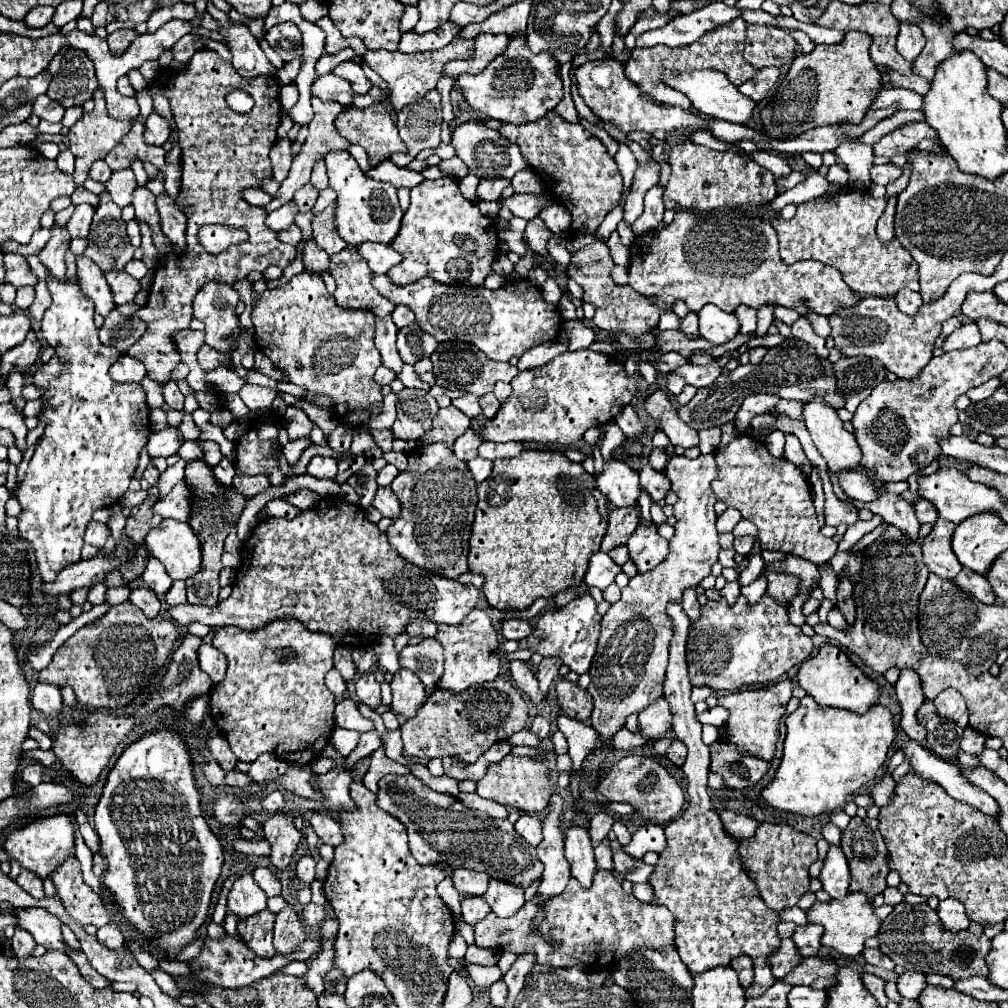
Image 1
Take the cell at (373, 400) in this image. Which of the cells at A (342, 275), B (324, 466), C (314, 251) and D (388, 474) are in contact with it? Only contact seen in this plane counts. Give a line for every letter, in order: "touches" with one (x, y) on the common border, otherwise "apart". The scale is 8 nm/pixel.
A: touches (353, 309)
B: apart
C: touches (312, 272)
D: apart

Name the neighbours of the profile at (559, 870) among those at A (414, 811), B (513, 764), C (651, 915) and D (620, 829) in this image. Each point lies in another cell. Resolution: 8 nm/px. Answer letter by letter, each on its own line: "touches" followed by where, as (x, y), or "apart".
A: touches (540, 861)
B: touches (549, 802)
C: touches (555, 895)
D: apart

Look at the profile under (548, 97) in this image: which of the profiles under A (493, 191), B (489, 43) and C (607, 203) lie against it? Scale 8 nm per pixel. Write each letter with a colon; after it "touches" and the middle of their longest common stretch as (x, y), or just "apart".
A: apart
B: touches (488, 64)
C: touches (528, 121)

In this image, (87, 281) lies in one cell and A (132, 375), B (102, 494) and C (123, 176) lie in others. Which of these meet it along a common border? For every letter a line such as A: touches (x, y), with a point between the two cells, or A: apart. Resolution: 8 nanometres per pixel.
A: apart
B: touches (86, 295)
C: apart

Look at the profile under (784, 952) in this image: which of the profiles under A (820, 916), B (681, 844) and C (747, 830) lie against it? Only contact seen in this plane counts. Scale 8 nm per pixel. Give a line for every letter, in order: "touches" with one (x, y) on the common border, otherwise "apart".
A: apart
B: touches (769, 961)
C: apart

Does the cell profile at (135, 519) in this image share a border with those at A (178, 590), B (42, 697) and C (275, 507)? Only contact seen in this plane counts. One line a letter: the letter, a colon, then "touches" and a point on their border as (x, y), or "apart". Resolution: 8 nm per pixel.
A: apart
B: apart
C: apart

